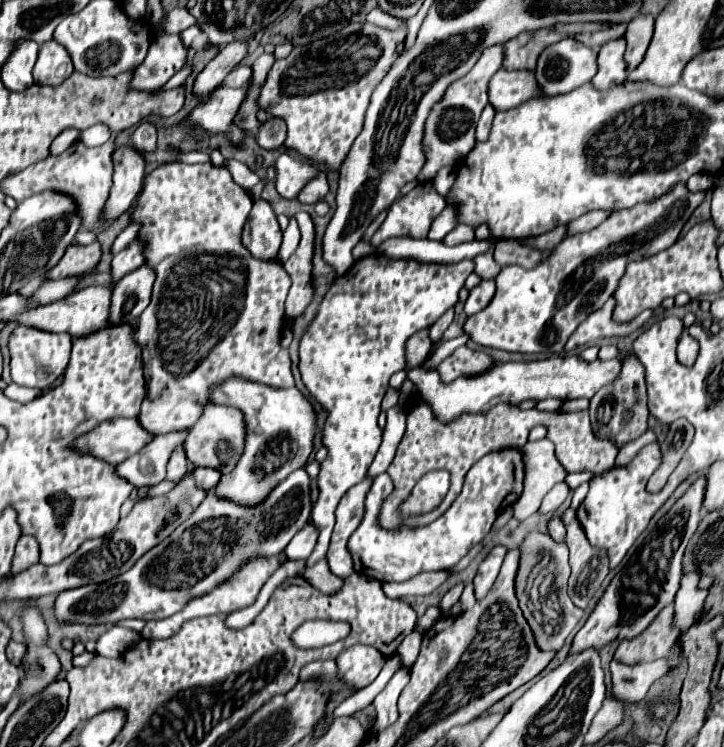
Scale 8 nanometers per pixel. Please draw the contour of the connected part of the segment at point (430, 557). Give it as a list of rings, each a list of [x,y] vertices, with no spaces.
[[[500,449],[484,455],[466,473],[464,487],[454,499],[450,509],[436,521],[424,527],[396,527],[396,531],[382,531],[378,515],[384,497],[392,492],[392,479],[386,473],[374,479],[370,495],[366,497],[366,515],[350,537],[350,553],[354,559],[354,569],[370,579],[386,581],[408,581],[422,571],[438,571],[454,567],[476,543],[480,543],[492,529],[498,513],[514,505],[524,489],[524,459],[518,449]]]

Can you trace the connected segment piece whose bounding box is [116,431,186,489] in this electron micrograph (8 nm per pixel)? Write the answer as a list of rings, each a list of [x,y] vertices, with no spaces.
[[[186,431],[154,437],[136,455],[118,463],[116,475],[132,483],[136,489],[158,485],[164,481],[170,451],[174,451],[176,445],[182,445],[182,439],[186,439]]]

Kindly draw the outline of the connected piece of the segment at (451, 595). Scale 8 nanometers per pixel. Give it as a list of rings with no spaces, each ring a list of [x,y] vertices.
[[[458,583],[458,585],[454,585],[446,595],[444,595],[444,599],[440,601],[440,611],[448,611],[458,599],[460,599],[460,593],[462,593],[462,589],[464,589],[464,585],[462,583]]]

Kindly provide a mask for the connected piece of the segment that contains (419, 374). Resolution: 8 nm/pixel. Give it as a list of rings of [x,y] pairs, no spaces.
[[[564,354],[548,357],[542,361],[510,361],[510,363],[496,363],[482,375],[476,377],[460,377],[454,383],[442,383],[440,375],[434,369],[414,368],[407,372],[407,378],[416,386],[418,393],[432,405],[434,413],[442,421],[452,421],[464,411],[468,413],[482,413],[492,409],[498,403],[512,403],[518,405],[526,399],[542,401],[546,397],[558,399],[592,399],[598,387],[604,387],[618,375],[620,359],[610,361],[592,361],[586,363],[578,355]]]

